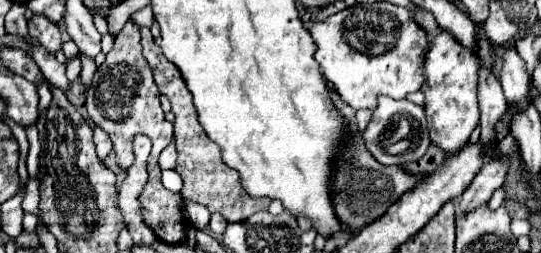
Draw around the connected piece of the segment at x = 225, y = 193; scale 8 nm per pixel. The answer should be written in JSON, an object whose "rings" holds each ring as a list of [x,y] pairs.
{"rings":[[[141,28],[141,44],[143,44],[143,56],[153,70],[155,84],[157,84],[159,92],[171,100],[171,110],[175,114],[175,122],[173,122],[173,126],[175,126],[173,138],[175,138],[175,146],[177,146],[175,172],[179,172],[183,178],[181,196],[207,206],[211,214],[219,212],[227,222],[243,222],[251,214],[267,210],[271,200],[269,198],[247,198],[247,194],[243,194],[243,188],[239,186],[239,174],[235,174],[235,170],[231,170],[221,160],[219,146],[215,146],[215,142],[211,142],[207,138],[207,134],[203,134],[203,128],[199,126],[199,120],[195,114],[195,106],[191,102],[191,92],[187,90],[177,66],[173,62],[169,62],[161,54],[161,48],[153,42],[149,28]]]}

